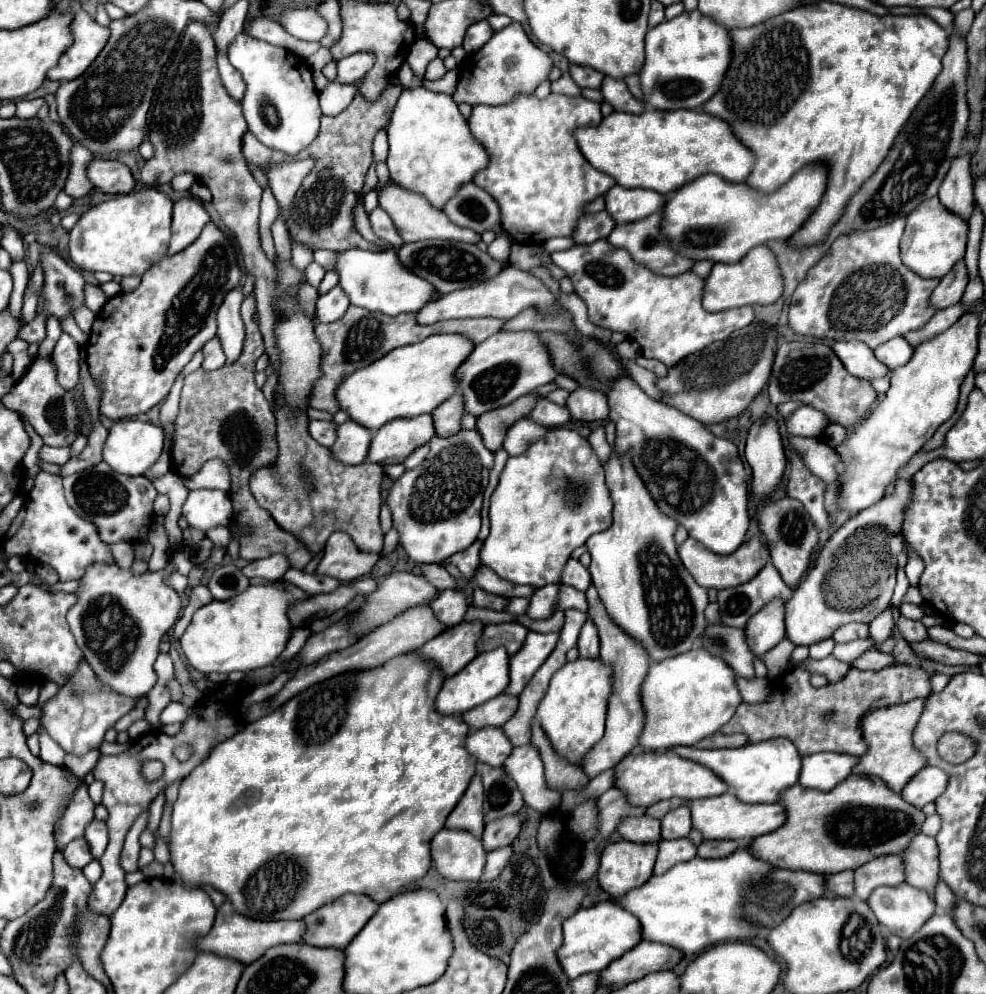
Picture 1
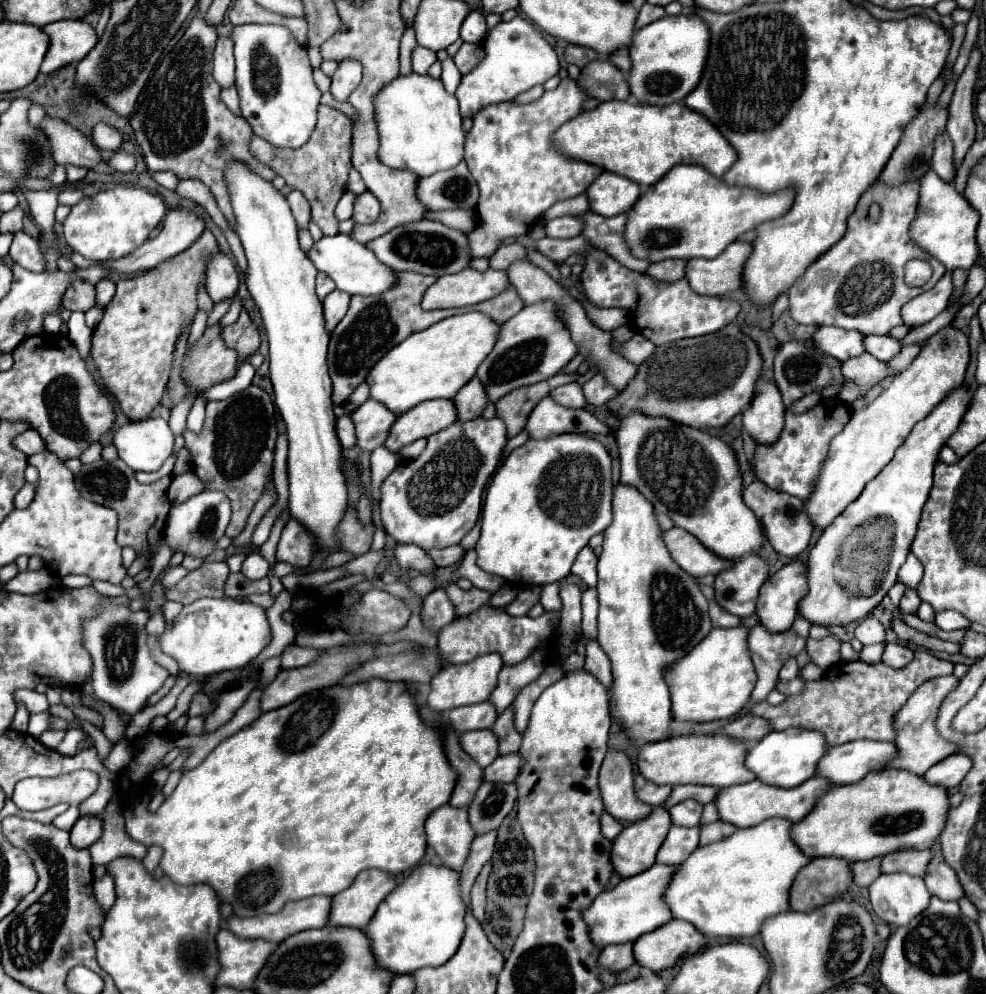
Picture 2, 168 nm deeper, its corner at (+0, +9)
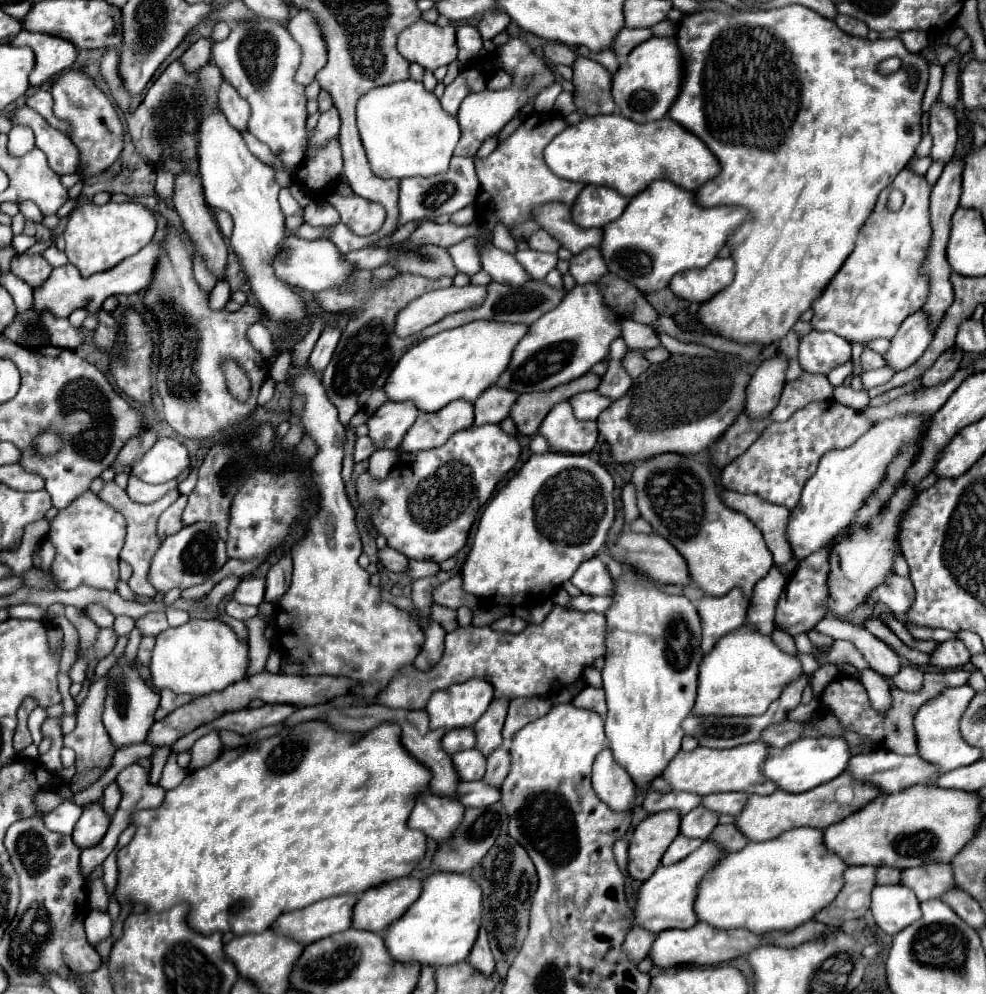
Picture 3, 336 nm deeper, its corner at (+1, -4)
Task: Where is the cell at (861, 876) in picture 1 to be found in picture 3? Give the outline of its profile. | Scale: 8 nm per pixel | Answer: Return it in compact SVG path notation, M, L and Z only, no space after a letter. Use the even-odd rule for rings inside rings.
M925 864L919 868L909 868L901 872L901 884L915 890L919 902L929 898L939 898L953 884L953 872L949 864Z

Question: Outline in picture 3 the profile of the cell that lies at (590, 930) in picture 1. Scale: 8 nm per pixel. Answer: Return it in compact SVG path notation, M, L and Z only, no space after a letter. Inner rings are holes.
M705 840L701 848L697 848L693 854L689 854L681 862L677 862L669 868L659 866L655 870L655 874L649 880L645 880L641 884L641 888L637 890L637 900L635 900L635 908L633 908L633 924L631 926L633 928L643 928L651 934L659 934L659 932L671 930L671 928L679 928L679 930L691 928L697 922L695 912L693 912L697 882L705 876L705 872L721 856L723 856L721 850Z

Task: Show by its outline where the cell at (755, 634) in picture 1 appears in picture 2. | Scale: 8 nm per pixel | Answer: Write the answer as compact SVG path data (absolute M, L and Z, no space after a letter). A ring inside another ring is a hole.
M794 559L772 575L760 589L756 613L772 631L788 631L798 617L798 601L806 595L806 561Z

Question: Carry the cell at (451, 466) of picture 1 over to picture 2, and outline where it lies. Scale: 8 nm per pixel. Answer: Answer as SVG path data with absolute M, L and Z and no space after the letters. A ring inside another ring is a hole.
M478 417L474 421L454 423L448 429L442 429L442 431L430 435L428 445L420 453L420 457L402 461L382 483L380 513L382 513L382 523L384 523L386 533L392 535L398 543L414 543L426 551L432 547L458 545L460 539L478 521L484 485L490 479L490 475L494 473L498 461L502 459L506 441L508 441L506 425L498 417L496 419Z

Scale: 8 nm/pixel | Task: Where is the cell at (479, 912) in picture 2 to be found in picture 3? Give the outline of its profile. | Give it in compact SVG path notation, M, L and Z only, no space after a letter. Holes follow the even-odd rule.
M485 926L479 928L477 942L475 942L475 946L471 948L471 954L469 954L467 960L469 960L477 970L481 970L483 974L491 974L491 972L495 970L495 960L493 960L493 954L491 954L491 950L489 950Z

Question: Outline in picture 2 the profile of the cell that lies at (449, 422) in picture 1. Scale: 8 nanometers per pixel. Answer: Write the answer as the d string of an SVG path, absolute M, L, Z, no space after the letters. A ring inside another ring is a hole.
M474 377L458 391L458 395L454 397L454 403L458 409L458 421L470 421L470 419L482 417L482 411L488 405L488 401L486 401L486 391L482 389L482 383L478 381L478 377Z

